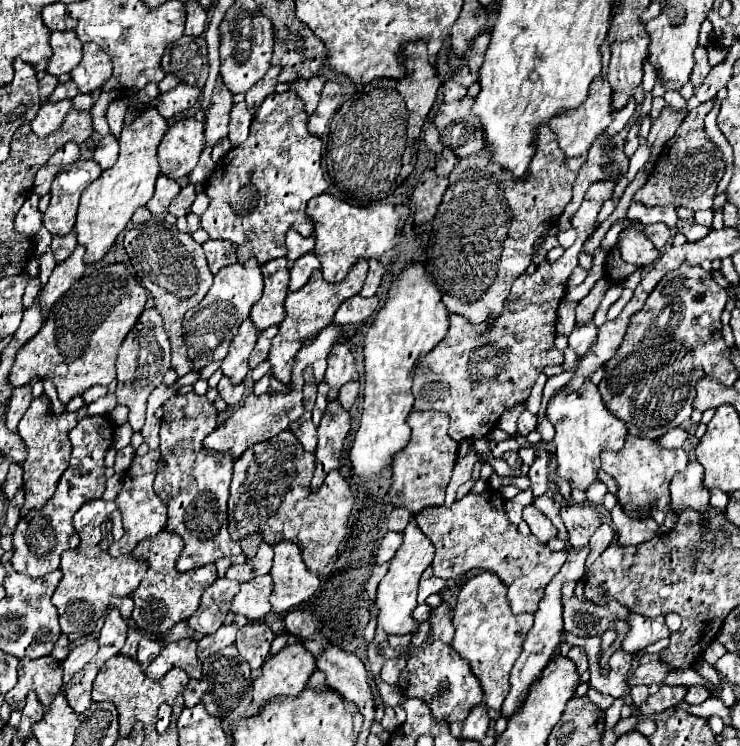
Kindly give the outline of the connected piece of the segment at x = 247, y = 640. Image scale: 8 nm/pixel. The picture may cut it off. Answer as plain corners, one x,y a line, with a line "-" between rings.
248,622
238,630
236,646
240,650
240,656
250,662
252,670
260,670
264,664
264,658
268,658
268,652
275,635
266,622

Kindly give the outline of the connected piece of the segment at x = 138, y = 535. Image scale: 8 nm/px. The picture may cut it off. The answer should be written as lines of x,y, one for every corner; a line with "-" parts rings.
150,450
146,456
136,456
130,464
130,468
124,474
124,482
122,482
122,490
116,496
116,504
122,512
122,524
124,524
124,536
114,542
108,552
112,556
122,556
128,554
138,542
156,536
160,530
166,528
166,504
162,504
162,500
156,496
152,484
154,484
154,476
156,476
156,464
160,460
160,450

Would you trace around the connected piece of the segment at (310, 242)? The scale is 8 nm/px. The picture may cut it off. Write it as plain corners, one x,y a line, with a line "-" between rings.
286,232
286,246
288,246
288,264
292,268
292,264
306,252
312,252
314,250
314,236
300,236
298,232

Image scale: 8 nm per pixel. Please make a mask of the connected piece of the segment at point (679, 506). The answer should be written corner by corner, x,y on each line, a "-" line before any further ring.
690,462
684,472
678,472
670,484
670,508
682,512
686,508
694,508
704,512
710,504
710,492
702,488
702,466
698,462

